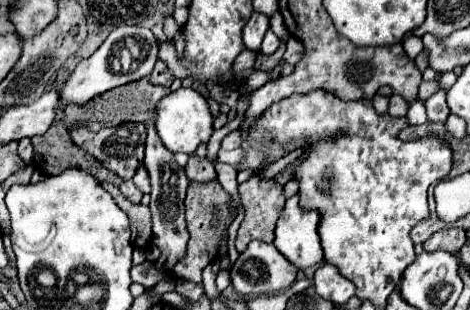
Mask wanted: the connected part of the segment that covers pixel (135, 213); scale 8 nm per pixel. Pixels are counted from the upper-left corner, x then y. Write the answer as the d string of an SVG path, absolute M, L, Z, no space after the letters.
M101 183L115 199L115 203L127 213L131 221L131 231L133 231L133 243L137 247L147 247L152 239L152 220L151 212L148 206L133 205L115 185L111 183Z

